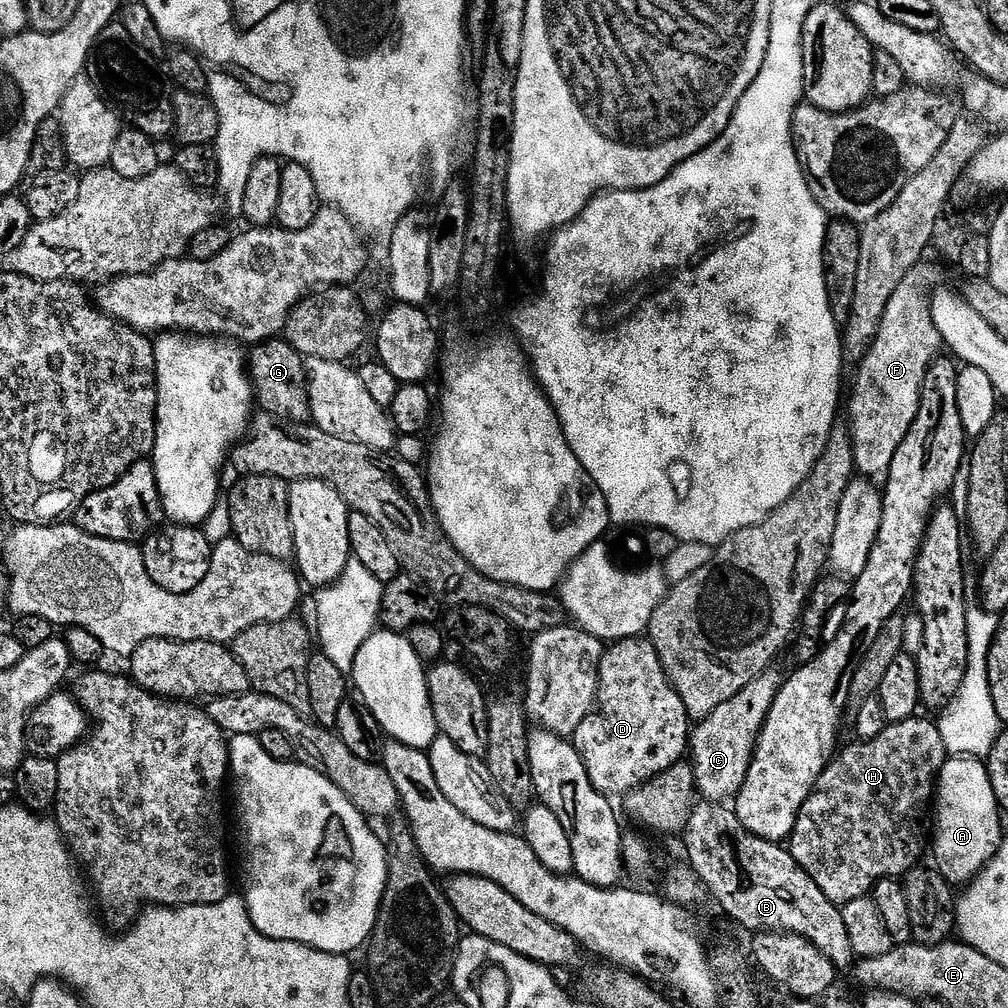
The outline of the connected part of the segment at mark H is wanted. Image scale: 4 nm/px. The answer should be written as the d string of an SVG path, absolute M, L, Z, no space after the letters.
M913 718L903 720L897 724L888 724L877 734L873 740L868 740L864 745L852 744L844 753L841 751L828 764L820 780L816 784L815 791L812 791L807 802L802 806L800 816L797 818L796 828L790 837L790 851L792 857L798 862L798 866L806 873L811 880L826 894L826 898L836 901L837 905L843 906L849 900L858 900L867 897L871 893L877 880L903 877L904 873L911 868L917 867L921 863L920 855L924 852L924 812L923 808L929 807L930 801L934 796L934 785L936 777L946 759L946 749L940 737L939 727L928 720Z

